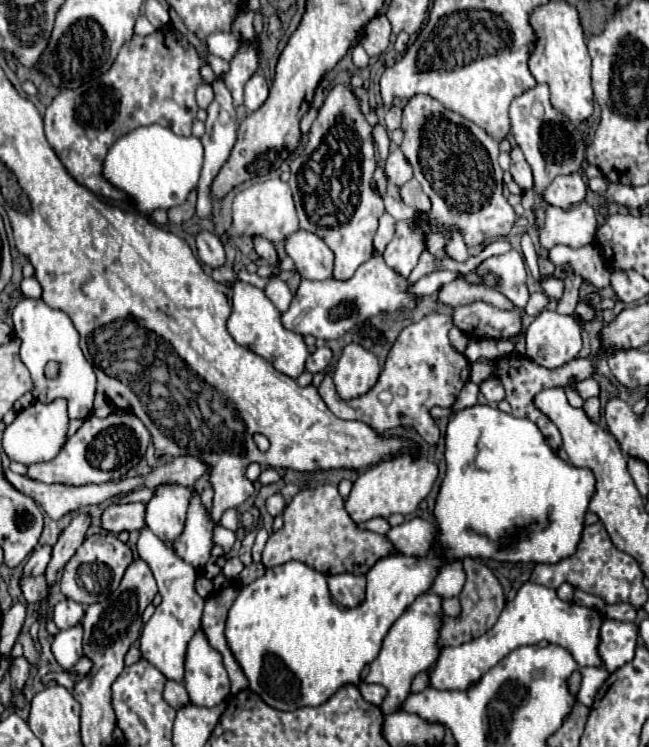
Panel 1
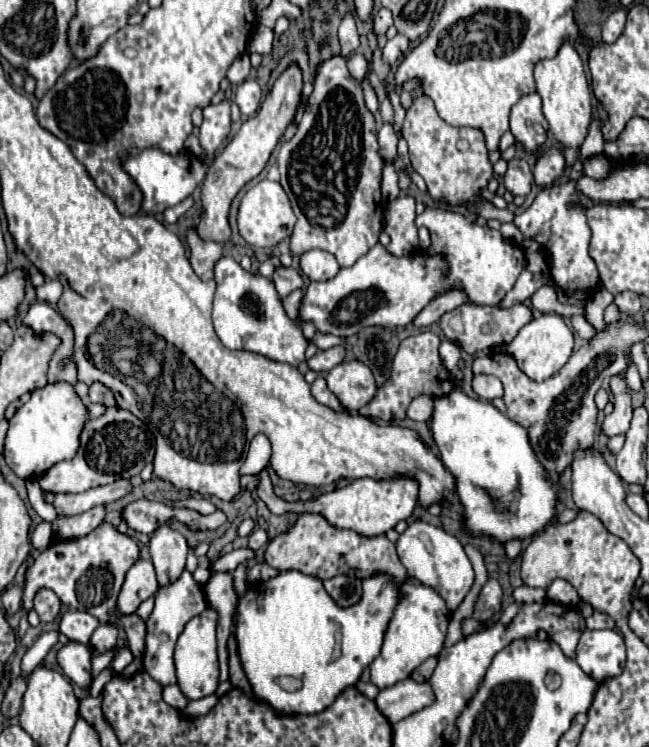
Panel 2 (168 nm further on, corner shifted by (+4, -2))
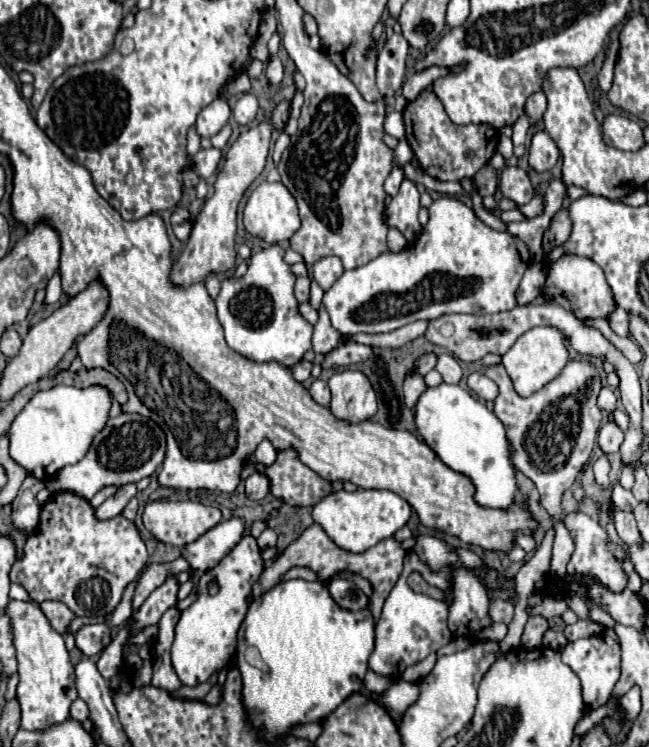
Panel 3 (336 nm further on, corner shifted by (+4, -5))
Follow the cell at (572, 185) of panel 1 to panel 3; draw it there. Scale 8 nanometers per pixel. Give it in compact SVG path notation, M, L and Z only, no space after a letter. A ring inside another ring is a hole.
M538 131L532 135L532 145L528 149L530 167L536 171L548 171L560 157L560 151L552 137L546 131Z

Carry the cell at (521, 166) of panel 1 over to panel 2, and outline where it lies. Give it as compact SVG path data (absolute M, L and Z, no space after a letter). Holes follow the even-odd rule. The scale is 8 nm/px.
M512 158L508 162L508 170L504 174L504 186L514 194L514 196L526 196L532 186L532 170L526 160L522 158Z

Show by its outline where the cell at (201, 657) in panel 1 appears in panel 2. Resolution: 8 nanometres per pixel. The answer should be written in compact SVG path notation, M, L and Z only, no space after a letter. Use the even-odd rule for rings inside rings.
M206 608L206 612L194 616L186 624L176 644L174 664L178 674L178 686L188 700L200 700L216 692L220 684L218 682L220 672L218 672L218 656L216 656L216 612L212 608Z

